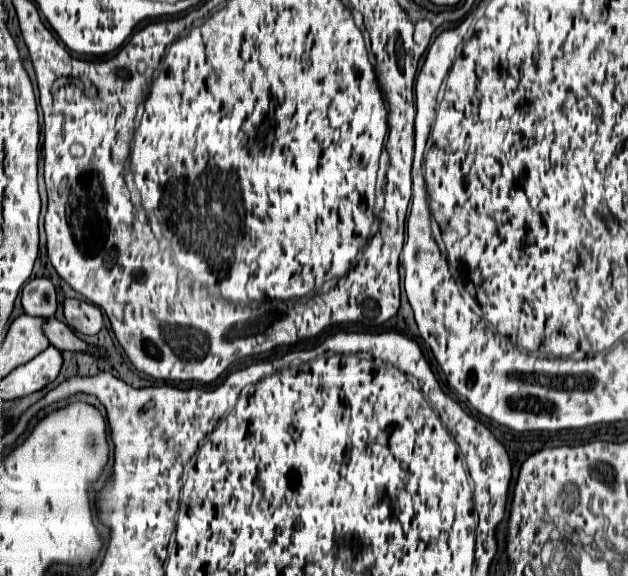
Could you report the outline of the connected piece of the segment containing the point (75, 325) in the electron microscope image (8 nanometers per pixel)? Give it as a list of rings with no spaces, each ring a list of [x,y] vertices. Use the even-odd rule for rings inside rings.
[[[68,298],[64,302],[64,316],[66,316],[66,324],[84,336],[98,334],[104,326],[102,310],[86,300]]]

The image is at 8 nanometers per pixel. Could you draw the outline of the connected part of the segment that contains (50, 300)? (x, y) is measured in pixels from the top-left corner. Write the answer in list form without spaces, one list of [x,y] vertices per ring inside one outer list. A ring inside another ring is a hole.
[[[34,278],[22,290],[22,306],[30,316],[54,316],[56,312],[56,290],[48,278]]]

